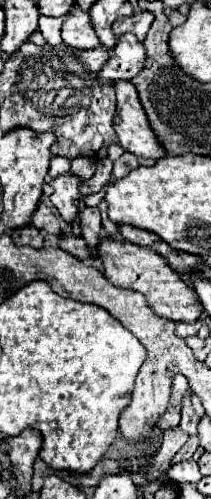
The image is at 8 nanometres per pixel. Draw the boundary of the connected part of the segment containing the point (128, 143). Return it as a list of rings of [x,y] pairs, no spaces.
[[[119,81],[115,83],[115,95],[117,115],[113,127],[119,137],[119,145],[137,157],[165,157],[165,151],[151,131],[147,115],[139,103],[135,85],[131,81]]]

